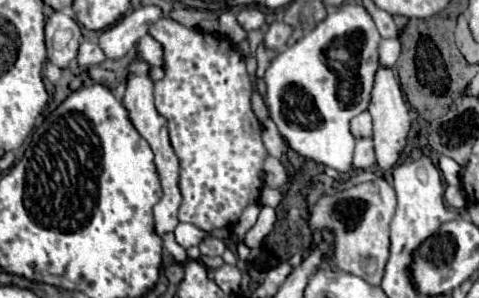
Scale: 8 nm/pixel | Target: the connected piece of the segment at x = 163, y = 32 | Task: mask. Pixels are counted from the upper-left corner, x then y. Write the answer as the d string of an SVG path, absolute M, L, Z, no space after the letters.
M161 18L151 26L151 36L163 46L165 76L155 82L155 108L167 120L169 140L179 158L179 190L183 202L179 222L191 222L207 232L231 226L239 220L243 208L259 198L261 170L267 150L261 138L261 122L251 108L251 76L243 54L221 34L201 28L187 28L171 18Z

